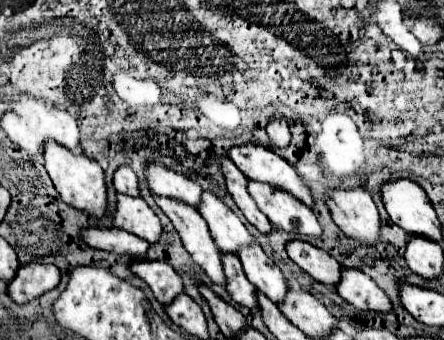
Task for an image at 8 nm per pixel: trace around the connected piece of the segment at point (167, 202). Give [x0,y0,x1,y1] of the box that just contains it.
[154,195,226,285]

